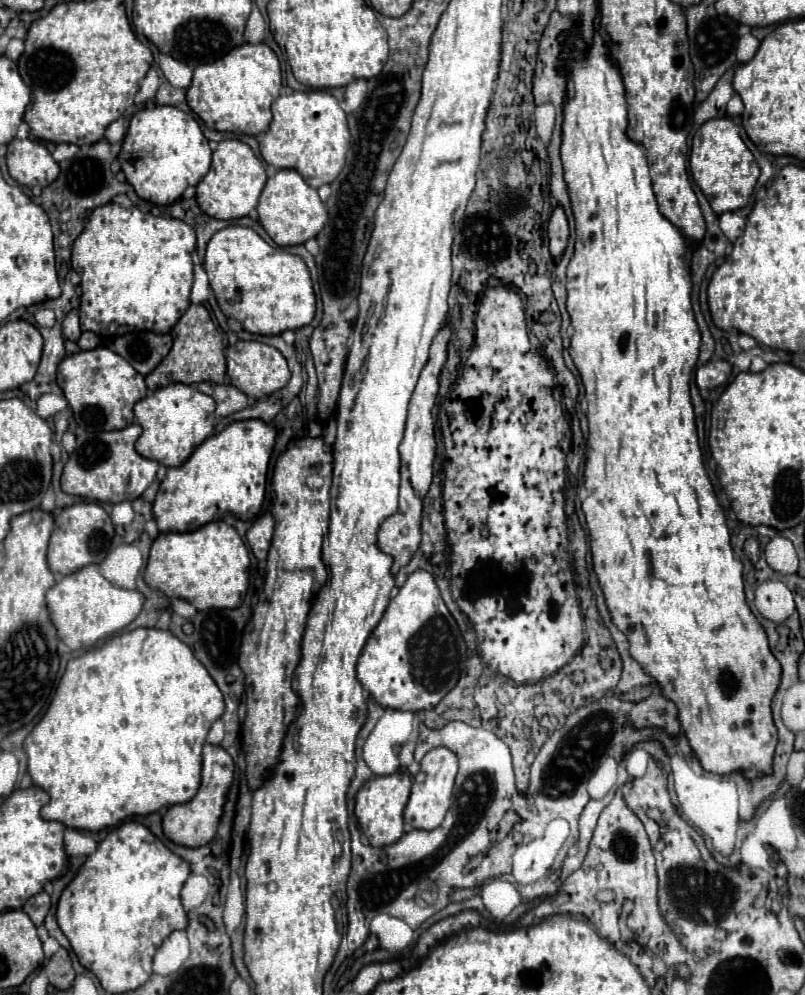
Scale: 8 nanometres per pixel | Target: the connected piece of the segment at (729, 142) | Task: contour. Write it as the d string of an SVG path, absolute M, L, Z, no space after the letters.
M724 116L708 120L704 126L696 130L688 158L689 172L693 182L704 192L716 214L734 212L748 204L756 180L760 176L760 168L740 138L740 128L733 120Z

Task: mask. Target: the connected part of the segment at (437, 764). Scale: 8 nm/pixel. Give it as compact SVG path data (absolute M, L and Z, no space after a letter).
M438 746L432 748L420 762L420 772L414 776L414 784L412 784L412 794L408 800L408 806L404 810L404 820L408 824L412 824L418 830L434 830L442 824L448 806L450 806L450 798L452 798L452 788L454 788L454 778L458 772L458 758L456 754L446 748L446 746Z

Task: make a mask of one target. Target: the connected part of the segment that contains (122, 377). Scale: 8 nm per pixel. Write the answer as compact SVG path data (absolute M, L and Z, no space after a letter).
M108 348L82 350L64 358L58 366L58 386L64 390L76 424L84 426L88 432L120 430L130 426L134 422L134 404L148 394L144 376Z

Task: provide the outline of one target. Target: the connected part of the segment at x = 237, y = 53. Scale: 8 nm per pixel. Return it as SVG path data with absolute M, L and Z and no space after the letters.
M242 44L230 50L224 58L202 64L194 70L192 84L188 88L188 106L200 116L200 120L214 130L256 136L266 132L272 122L270 104L278 98L282 86L280 62L274 50L266 44Z

